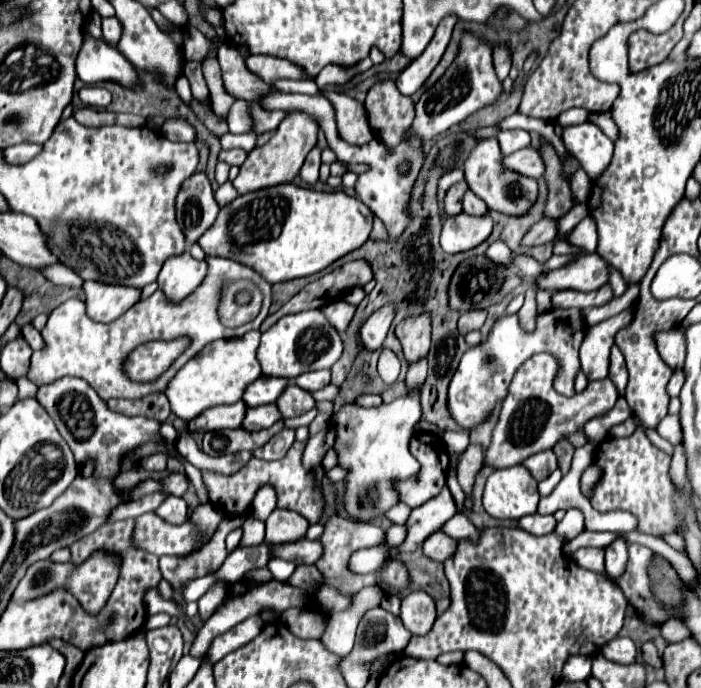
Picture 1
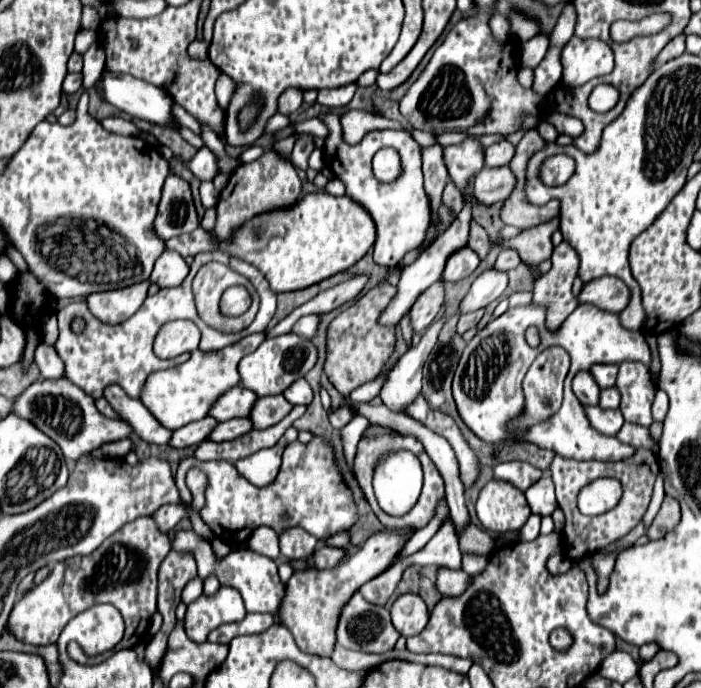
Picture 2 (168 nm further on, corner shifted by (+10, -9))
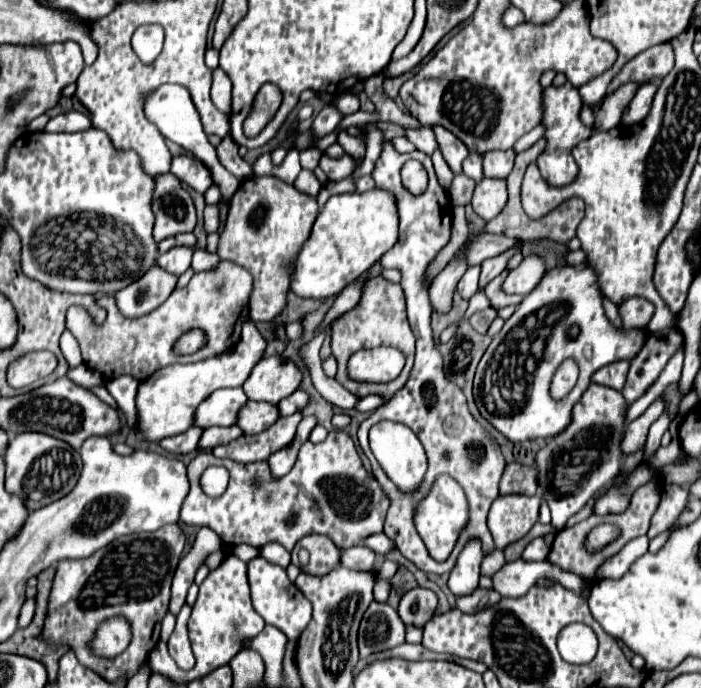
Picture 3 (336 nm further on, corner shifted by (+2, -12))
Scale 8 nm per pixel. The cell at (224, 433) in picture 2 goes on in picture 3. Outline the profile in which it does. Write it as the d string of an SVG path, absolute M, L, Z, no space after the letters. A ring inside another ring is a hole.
M228 426L228 428L206 428L202 432L202 440L198 442L200 450L212 450L220 444L228 444L232 440L236 440L238 436L242 436L242 430L238 426Z

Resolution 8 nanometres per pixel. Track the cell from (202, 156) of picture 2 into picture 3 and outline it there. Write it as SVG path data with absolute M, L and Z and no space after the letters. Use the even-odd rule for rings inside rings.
M174 156L170 172L180 182L186 182L190 188L194 188L200 194L204 194L212 184L210 170L206 170L206 166L198 158L192 158L192 156Z

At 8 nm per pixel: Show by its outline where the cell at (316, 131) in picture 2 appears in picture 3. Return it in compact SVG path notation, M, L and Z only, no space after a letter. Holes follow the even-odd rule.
M346 130L340 132L340 136L338 136L338 144L340 144L340 146L344 148L344 152L350 154L352 158L354 158L354 156L364 156L364 154L366 154L366 148L362 148L362 140L350 136Z

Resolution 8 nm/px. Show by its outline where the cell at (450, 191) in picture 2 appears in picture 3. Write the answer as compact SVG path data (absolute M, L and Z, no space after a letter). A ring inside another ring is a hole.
M456 174L454 180L452 180L452 186L448 188L448 194L450 194L452 204L454 206L460 206L460 204L466 206L466 204L470 204L474 186L476 186L476 182L472 178L468 178L466 174Z

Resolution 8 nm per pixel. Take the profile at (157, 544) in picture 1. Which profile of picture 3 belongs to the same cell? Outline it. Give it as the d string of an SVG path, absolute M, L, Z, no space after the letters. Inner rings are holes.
M258 556L248 562L248 580L250 580L250 590L252 590L254 610L264 618L266 624L280 628L288 636L288 640L298 640L298 636L302 634L302 630L310 622L312 604L288 580L286 570L276 564L270 564L262 556Z

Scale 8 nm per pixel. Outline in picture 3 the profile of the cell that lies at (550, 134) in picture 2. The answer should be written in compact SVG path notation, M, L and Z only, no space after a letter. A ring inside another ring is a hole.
M566 82L562 86L548 86L542 92L543 114L540 124L544 126L544 138L546 138L546 148L537 159L537 165L542 176L552 184L552 186L566 186L578 176L579 168L572 158L572 148L586 140L592 134L592 128L584 126L580 120L580 108L582 108L582 98L578 90Z

